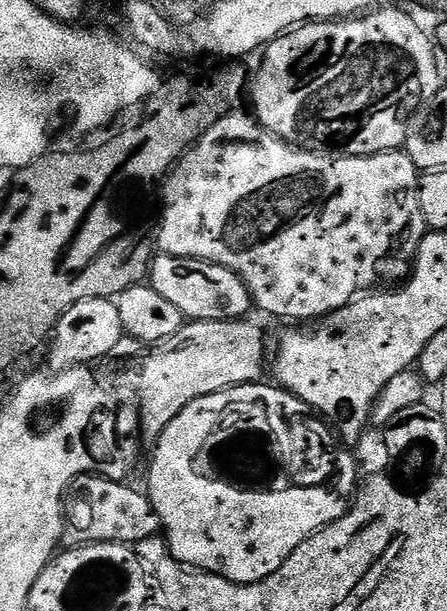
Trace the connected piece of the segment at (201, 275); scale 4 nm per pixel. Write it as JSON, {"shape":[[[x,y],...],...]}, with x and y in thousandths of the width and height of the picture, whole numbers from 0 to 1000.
{"shape":[[[351,416],[329,453],[331,463],[374,494],[400,506],[416,525],[436,524],[537,524],[555,519],[557,504],[568,502],[557,471],[508,435],[474,432],[470,426],[438,426],[416,419]]]}

